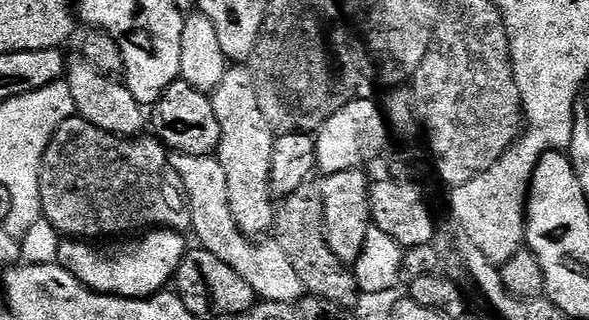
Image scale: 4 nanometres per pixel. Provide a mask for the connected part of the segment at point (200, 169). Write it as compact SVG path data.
M170 151L170 164L182 182L186 193L186 206L190 209L192 234L208 253L216 253L224 265L232 265L248 285L252 285L255 296L268 303L294 303L303 298L304 290L288 256L272 237L251 241L233 220L228 203L228 184L223 166L214 155L189 155Z

